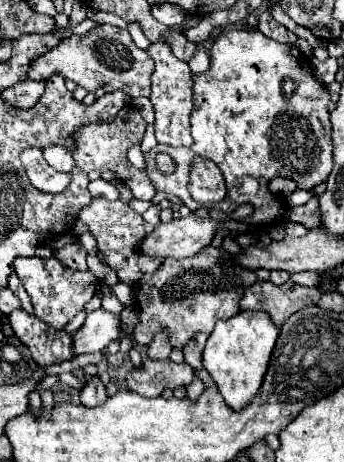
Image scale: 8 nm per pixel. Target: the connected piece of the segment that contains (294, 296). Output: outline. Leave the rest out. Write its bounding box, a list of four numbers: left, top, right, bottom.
[240,280,322,326]

